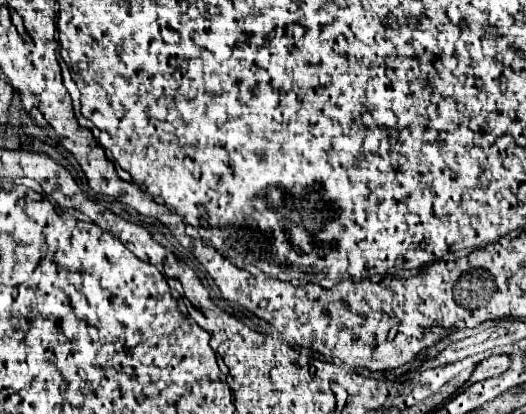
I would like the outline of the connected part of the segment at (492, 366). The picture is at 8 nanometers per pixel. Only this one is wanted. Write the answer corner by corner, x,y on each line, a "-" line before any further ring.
490,355
490,357
486,357
484,361
480,361
480,363
476,365
474,373
470,375
470,379
464,384
463,389
469,387
472,383
482,381
482,379
500,375
500,373
508,367
508,361
510,361
508,355

